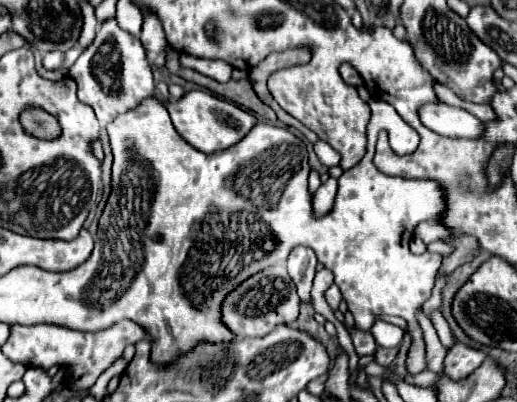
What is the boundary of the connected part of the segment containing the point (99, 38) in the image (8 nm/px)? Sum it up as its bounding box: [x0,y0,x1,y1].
[70,18,154,126]

